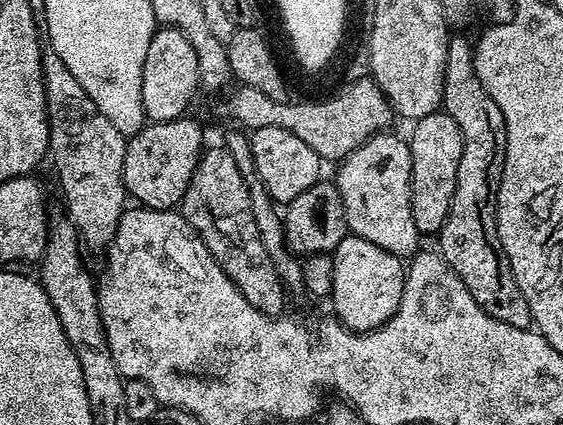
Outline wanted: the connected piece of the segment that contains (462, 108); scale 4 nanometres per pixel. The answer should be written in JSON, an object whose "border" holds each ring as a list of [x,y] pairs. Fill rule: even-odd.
{"border":[[[455,35],[448,46],[446,73],[444,74],[444,90],[442,91],[442,108],[452,118],[456,118],[456,126],[460,126],[460,134],[464,142],[464,150],[460,154],[460,170],[456,170],[456,190],[452,198],[452,206],[448,210],[448,218],[444,218],[444,226],[436,234],[437,251],[452,271],[464,282],[468,294],[476,298],[480,310],[500,322],[508,322],[508,326],[530,328],[532,321],[528,302],[524,302],[524,294],[520,294],[520,286],[516,286],[516,278],[508,266],[508,258],[500,246],[498,237],[498,183],[504,170],[504,154],[506,153],[506,127],[504,114],[496,102],[484,90],[480,78],[476,78],[474,69],[474,50],[471,41]]]}

